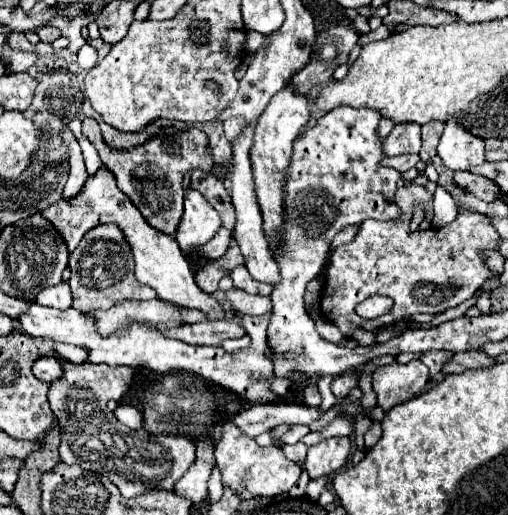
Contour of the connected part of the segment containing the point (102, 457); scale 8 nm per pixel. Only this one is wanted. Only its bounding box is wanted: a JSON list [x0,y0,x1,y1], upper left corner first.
[48,363,194,497]

